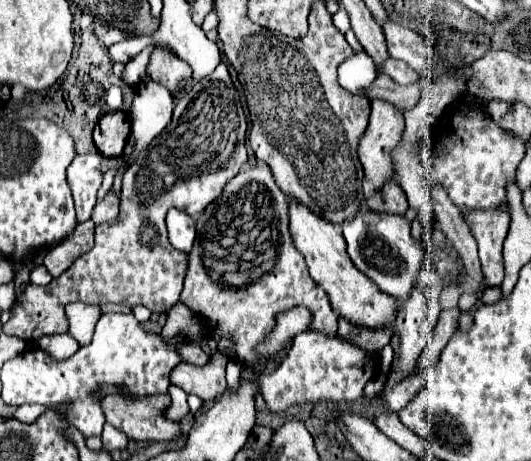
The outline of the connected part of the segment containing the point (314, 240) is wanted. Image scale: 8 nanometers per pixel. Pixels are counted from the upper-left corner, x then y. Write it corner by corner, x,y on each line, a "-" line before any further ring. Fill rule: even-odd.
290,200
290,234
296,248
306,258
310,276
328,294
332,308
336,308
344,320
366,328
382,328
394,322
400,310
400,302
394,300
394,296
384,294
372,280
368,280
366,274
354,268
354,262
346,252
346,240
340,228
326,224
320,216
314,216
308,208
302,208
302,204
294,204
294,200

